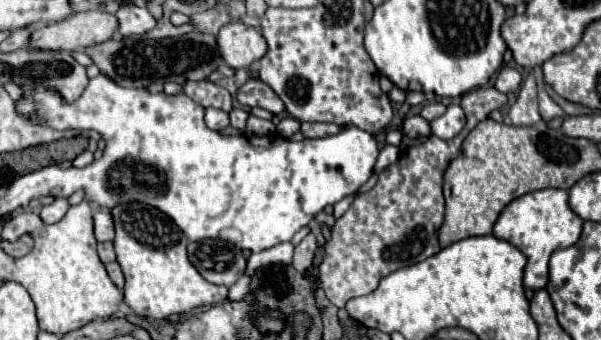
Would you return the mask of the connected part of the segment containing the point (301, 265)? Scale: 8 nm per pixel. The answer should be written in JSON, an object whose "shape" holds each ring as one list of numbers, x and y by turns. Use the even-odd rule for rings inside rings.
{"shape":[[309,233,309,235,295,247,293,267,295,267,299,273,305,273,305,271,311,267,311,263,313,263,315,251,317,251,317,239,315,239,313,233]]}

